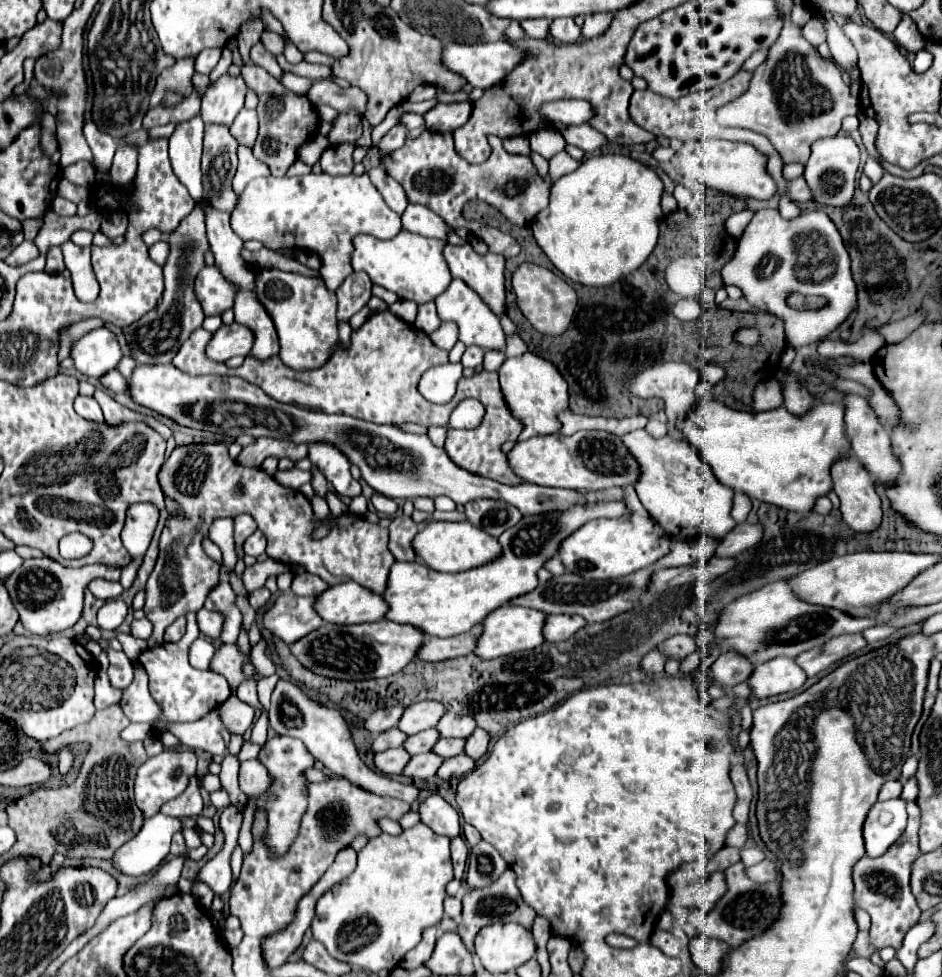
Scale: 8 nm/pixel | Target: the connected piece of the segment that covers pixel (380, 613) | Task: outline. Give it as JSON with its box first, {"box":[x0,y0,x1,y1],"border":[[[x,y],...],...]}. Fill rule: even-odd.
{"box":[314,582,388,624],"border":[[[344,582],[326,588],[316,596],[314,610],[330,624],[362,624],[384,618],[388,604],[382,596],[362,588],[356,582]]]}

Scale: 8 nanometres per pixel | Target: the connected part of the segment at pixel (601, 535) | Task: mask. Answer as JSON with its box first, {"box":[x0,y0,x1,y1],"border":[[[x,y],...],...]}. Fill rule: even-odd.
{"box":[558,486,670,580],"border":[[[626,486],[624,492],[626,504],[632,510],[630,516],[594,518],[592,522],[586,522],[584,526],[580,526],[580,530],[564,538],[564,542],[560,542],[558,556],[566,572],[592,580],[608,580],[646,568],[670,552],[670,536],[660,526],[656,526],[652,516],[644,510],[634,492],[634,486]]]}

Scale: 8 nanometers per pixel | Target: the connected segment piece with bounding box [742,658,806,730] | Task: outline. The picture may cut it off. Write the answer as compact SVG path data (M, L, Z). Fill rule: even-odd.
M774 658L770 662L764 662L762 666L756 666L752 676L748 678L752 692L742 708L742 728L744 730L750 728L750 720L752 720L750 700L764 700L770 696L794 692L802 688L804 682L806 682L806 676L800 670L800 666L792 662L792 658Z

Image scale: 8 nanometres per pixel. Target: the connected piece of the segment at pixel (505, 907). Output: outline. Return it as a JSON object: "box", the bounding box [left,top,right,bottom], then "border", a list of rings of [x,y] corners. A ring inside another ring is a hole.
{"box":[458,868,536,952],"border":[[[508,868],[492,886],[486,886],[482,890],[470,890],[464,900],[462,900],[464,908],[462,908],[462,922],[458,926],[458,934],[464,942],[464,946],[474,952],[474,938],[480,932],[480,928],[496,924],[496,922],[518,922],[526,928],[532,926],[536,912],[532,910],[532,906],[528,906],[516,886],[516,874]]]}

